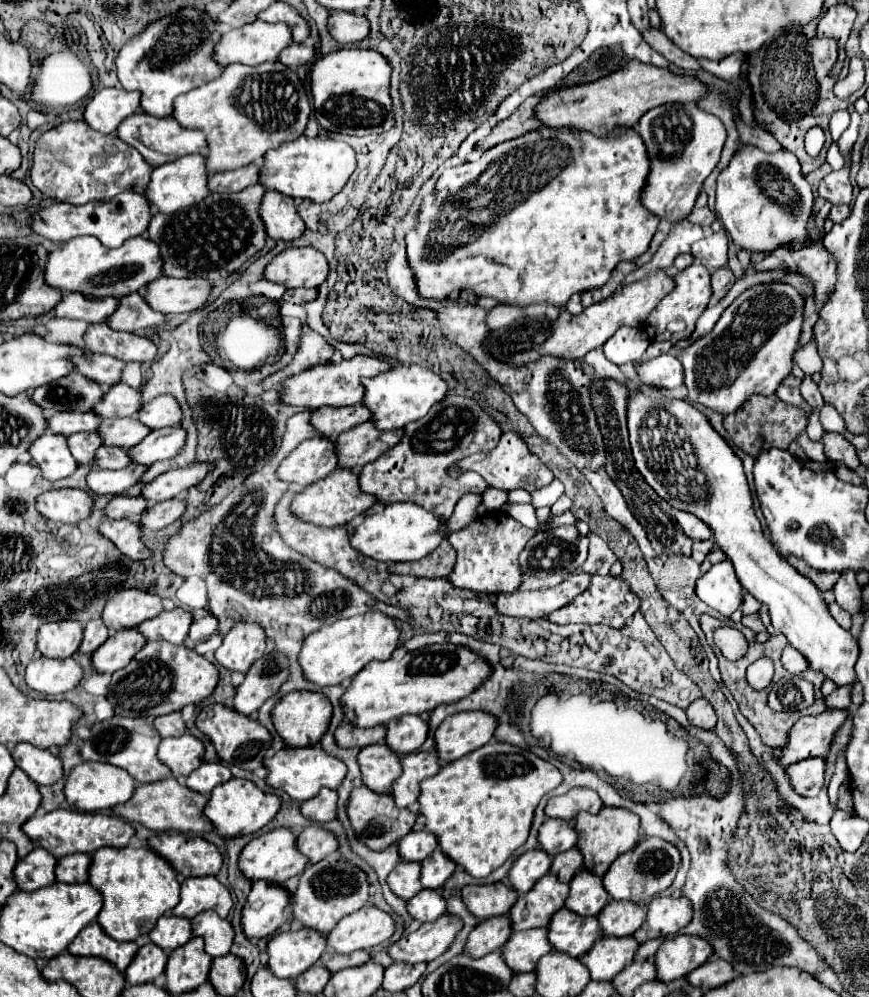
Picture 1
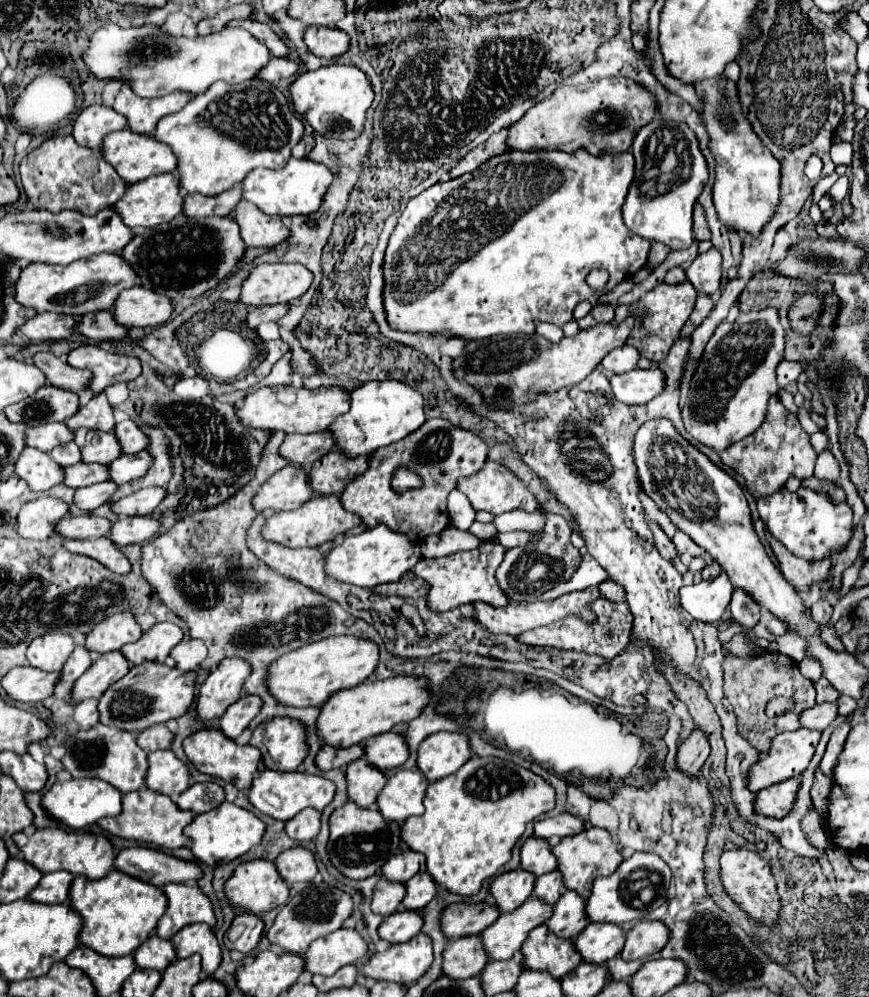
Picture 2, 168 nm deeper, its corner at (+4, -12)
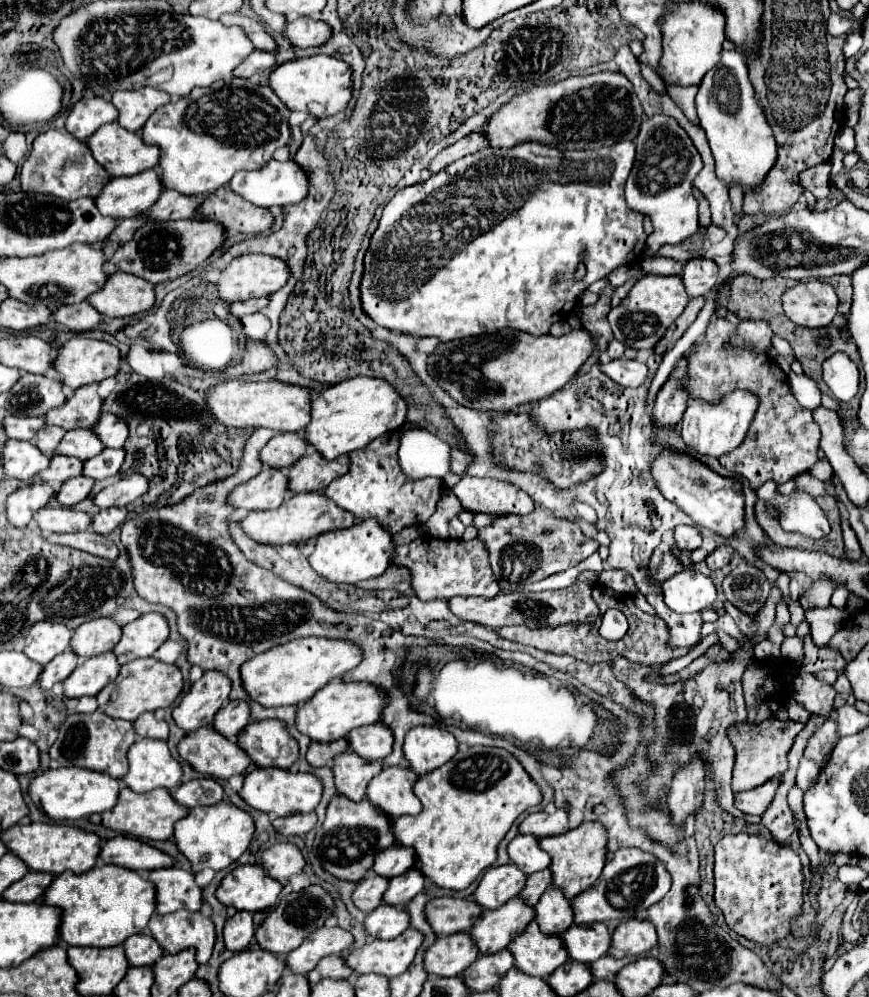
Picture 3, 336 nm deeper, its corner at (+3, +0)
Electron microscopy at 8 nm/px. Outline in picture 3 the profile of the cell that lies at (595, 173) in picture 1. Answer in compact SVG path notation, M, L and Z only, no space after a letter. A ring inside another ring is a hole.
M522 143L512 149L492 149L486 147L480 153L472 153L468 157L462 157L454 161L450 167L444 169L446 179L440 179L440 173L432 175L428 181L402 187L392 201L382 211L382 219L378 223L376 233L372 235L368 253L364 257L364 277L362 277L362 307L364 311L382 327L388 327L392 331L410 333L416 337L440 337L442 341L462 339L470 335L482 335L482 333L494 333L504 327L528 331L532 335L544 335L548 333L550 325L556 321L566 321L566 315L574 311L578 305L578 297L582 291L588 289L590 283L608 277L614 269L630 263L640 261L644 247L646 247L646 233L642 229L642 215L632 213L624 201L624 183L628 179L628 173L634 165L634 143L614 143L610 147L600 147L594 151L558 151L556 147L546 147L540 143ZM584 263L588 273L584 281L576 283L572 279L576 267Z

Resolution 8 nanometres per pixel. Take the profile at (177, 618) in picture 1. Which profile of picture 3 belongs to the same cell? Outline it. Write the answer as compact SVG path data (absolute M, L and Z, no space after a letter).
M146 613L140 619L124 625L122 639L114 647L114 655L118 657L120 665L138 657L152 657L168 635L168 619L160 613Z

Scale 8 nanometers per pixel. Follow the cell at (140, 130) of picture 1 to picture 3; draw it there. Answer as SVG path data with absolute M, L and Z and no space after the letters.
M118 121L102 125L90 139L94 159L106 167L110 177L136 175L138 171L158 165L160 151L154 145L142 143L140 133L126 131Z

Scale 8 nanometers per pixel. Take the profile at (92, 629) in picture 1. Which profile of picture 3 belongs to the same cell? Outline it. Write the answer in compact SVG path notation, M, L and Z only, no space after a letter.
M66 649L62 655L58 655L58 659L46 663L40 675L40 687L50 689L54 683L64 681L76 669L76 665L78 665L78 657L74 655L72 649Z

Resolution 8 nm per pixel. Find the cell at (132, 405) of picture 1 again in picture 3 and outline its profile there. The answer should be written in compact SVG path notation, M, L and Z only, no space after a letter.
M86 385L74 391L74 395L62 405L46 413L50 425L58 425L66 431L74 427L94 427L102 415L102 399L96 393L98 385Z

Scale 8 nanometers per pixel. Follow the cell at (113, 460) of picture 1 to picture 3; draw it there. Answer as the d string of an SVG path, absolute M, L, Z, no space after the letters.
M54 455L50 467L46 471L42 471L38 477L42 477L46 483L50 483L54 487L60 487L60 483L64 483L66 479L80 477L80 475L82 475L82 459Z

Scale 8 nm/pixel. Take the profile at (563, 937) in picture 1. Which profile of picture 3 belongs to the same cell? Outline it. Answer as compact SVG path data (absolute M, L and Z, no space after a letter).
M532 921L508 945L508 951L514 955L514 967L542 979L546 979L546 975L552 975L556 967L568 961L566 947L562 947L562 939L544 935L538 929L536 921Z

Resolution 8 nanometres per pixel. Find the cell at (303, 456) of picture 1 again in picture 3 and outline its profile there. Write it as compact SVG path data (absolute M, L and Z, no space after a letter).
M264 467L256 477L240 483L228 497L228 503L242 509L276 509L290 495L286 471Z

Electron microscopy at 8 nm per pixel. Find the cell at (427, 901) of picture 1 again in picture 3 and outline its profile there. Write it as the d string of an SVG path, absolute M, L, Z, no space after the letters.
M388 903L370 911L364 921L364 929L368 931L368 935L376 939L394 939L408 927L410 927L410 915L406 915L406 909L390 907Z

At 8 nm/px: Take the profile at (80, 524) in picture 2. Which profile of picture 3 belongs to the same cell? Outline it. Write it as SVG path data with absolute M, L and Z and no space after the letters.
M44 507L34 515L34 521L42 531L54 533L76 533L86 531L90 527L92 515L70 509L70 507Z

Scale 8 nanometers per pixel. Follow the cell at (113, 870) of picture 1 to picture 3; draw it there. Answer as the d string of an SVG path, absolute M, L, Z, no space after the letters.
M96 865L82 875L58 875L44 893L44 903L62 909L62 941L68 945L86 947L110 947L122 945L130 935L142 933L156 911L156 887L146 877L132 869L122 869L118 865Z

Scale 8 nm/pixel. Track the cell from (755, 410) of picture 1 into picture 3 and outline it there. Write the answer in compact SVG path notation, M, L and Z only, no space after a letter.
M716 319L706 329L706 335L690 351L688 377L684 387L690 397L702 397L708 403L718 403L720 399L734 389L748 389L760 397L760 407L748 429L746 439L728 455L722 457L722 465L730 471L748 479L752 489L758 489L766 481L786 483L800 473L812 469L818 461L818 441L820 427L812 419L812 411L800 407L792 397L788 377L768 355L758 355L750 351L724 351L726 339L734 333L736 325L726 319Z

